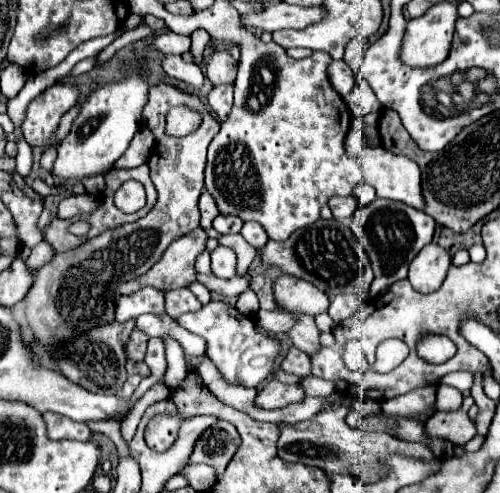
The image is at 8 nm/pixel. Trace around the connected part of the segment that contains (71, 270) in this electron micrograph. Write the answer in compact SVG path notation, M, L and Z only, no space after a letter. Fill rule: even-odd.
M163 82L149 90L149 98L143 108L143 120L157 140L147 162L151 168L151 180L159 192L157 204L145 218L107 230L95 238L85 240L75 250L57 254L37 272L33 286L25 296L27 322L33 328L35 338L47 348L47 364L55 362L55 346L77 338L81 332L89 332L99 324L115 322L117 284L145 274L153 264L157 264L157 260L161 260L163 252L177 236L185 236L185 232L199 228L197 202L203 190L207 148L213 136L219 132L221 124L203 108L197 96ZM175 106L187 106L201 114L201 126L185 138L171 138L163 134L165 116Z

